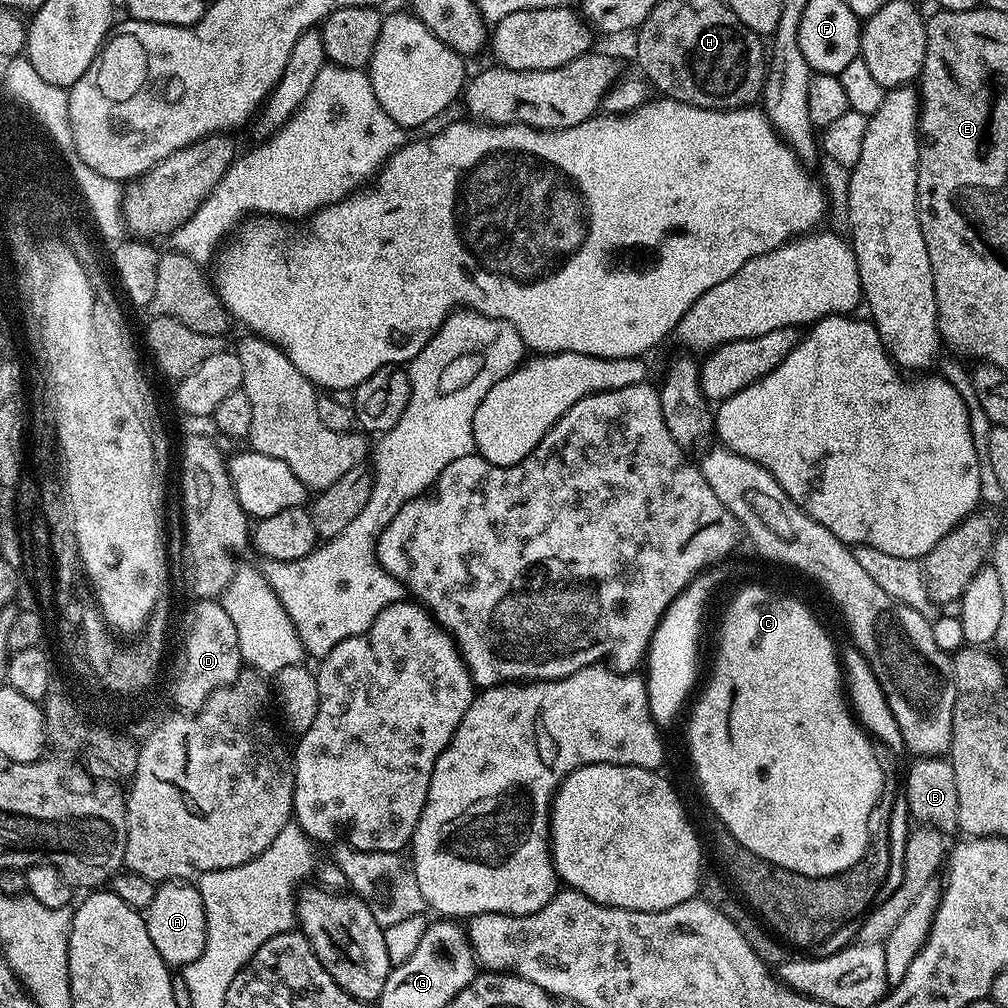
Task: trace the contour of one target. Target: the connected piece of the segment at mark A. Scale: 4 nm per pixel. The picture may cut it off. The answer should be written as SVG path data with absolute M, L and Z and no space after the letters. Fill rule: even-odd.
M163 881L156 889L154 899L150 906L144 910L144 917L147 922L147 933L154 948L161 954L162 960L170 968L183 968L190 962L197 961L202 956L206 946L206 914L205 906L202 905L202 898L199 889L195 885L183 881Z

